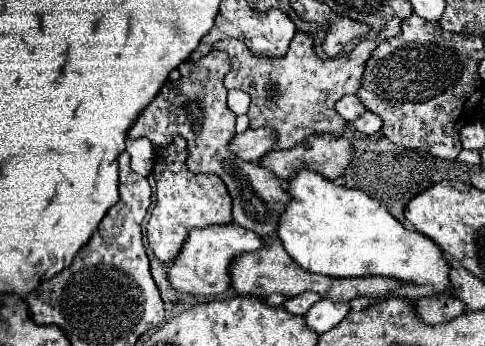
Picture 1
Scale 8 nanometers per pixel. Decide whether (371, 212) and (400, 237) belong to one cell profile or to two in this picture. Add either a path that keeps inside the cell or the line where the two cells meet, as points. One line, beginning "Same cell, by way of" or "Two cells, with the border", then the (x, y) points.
Same cell, by way of (384, 228)

